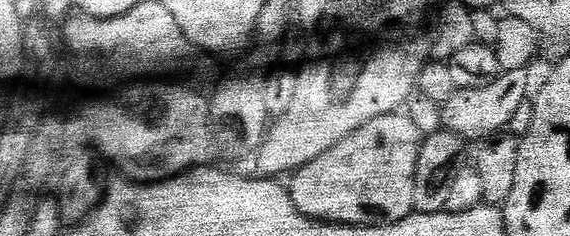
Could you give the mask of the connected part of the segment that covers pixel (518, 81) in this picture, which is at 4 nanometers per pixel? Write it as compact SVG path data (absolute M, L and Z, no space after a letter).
M527 68L506 70L482 86L460 87L441 108L442 127L470 141L477 138L483 140L500 133L512 123L520 105L528 101L529 73Z

